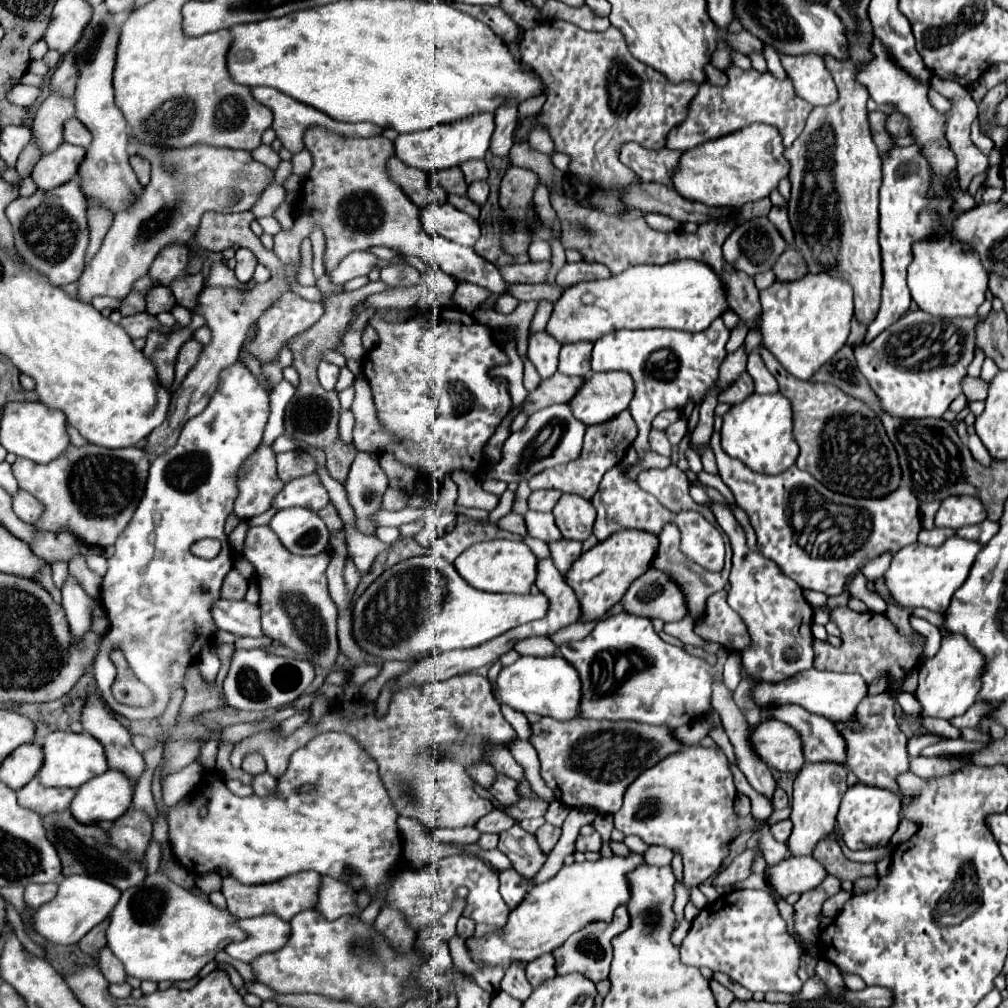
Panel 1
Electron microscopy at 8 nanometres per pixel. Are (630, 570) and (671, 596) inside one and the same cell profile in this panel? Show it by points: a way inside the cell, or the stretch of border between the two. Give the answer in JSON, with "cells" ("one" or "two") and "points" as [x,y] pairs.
{"cells":"two","points":[[621,603],[632,582],[652,567]]}

